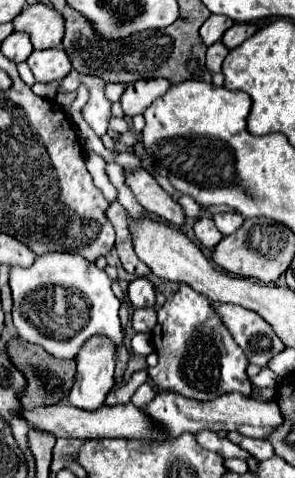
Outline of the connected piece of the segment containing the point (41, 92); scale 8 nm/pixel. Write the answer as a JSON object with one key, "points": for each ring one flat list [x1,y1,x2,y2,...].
{"points":[[35,82,33,84,33,92,45,100,55,100,57,96,57,82,51,82,51,84,39,84]]}

